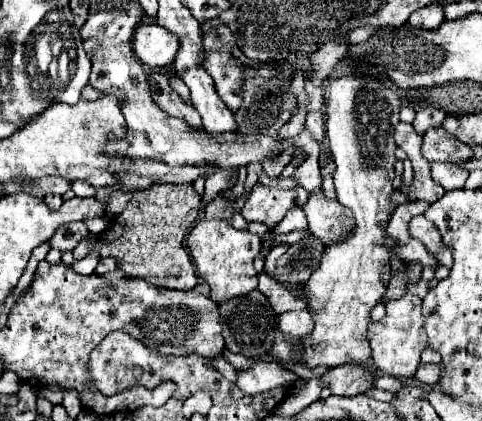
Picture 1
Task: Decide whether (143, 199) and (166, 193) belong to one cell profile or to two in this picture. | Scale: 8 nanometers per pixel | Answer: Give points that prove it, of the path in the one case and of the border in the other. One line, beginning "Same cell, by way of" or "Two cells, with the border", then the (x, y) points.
Same cell, by way of (154, 197)

